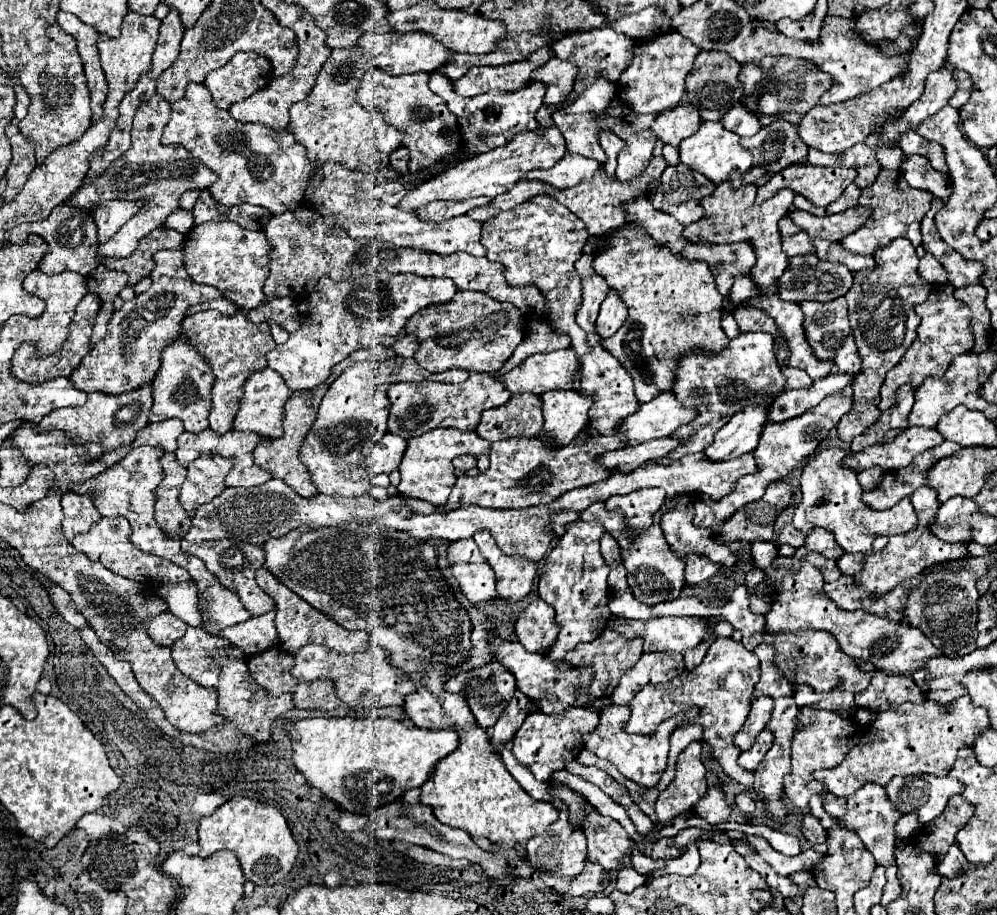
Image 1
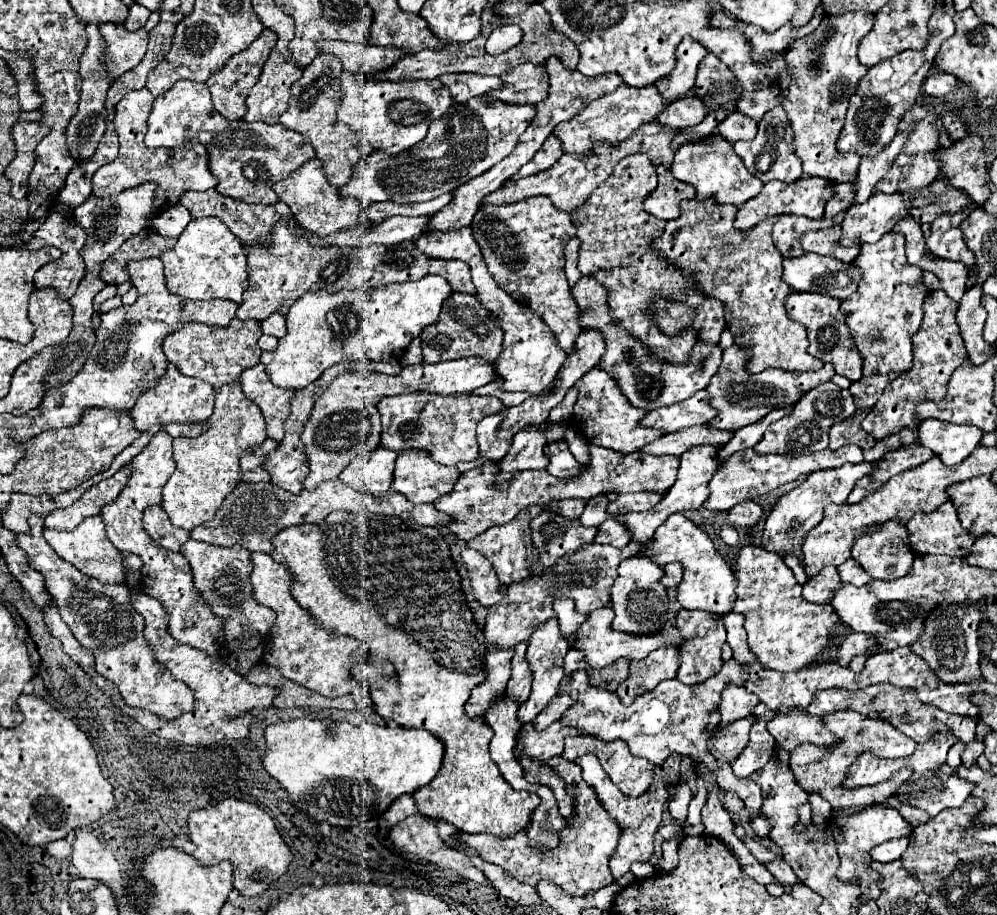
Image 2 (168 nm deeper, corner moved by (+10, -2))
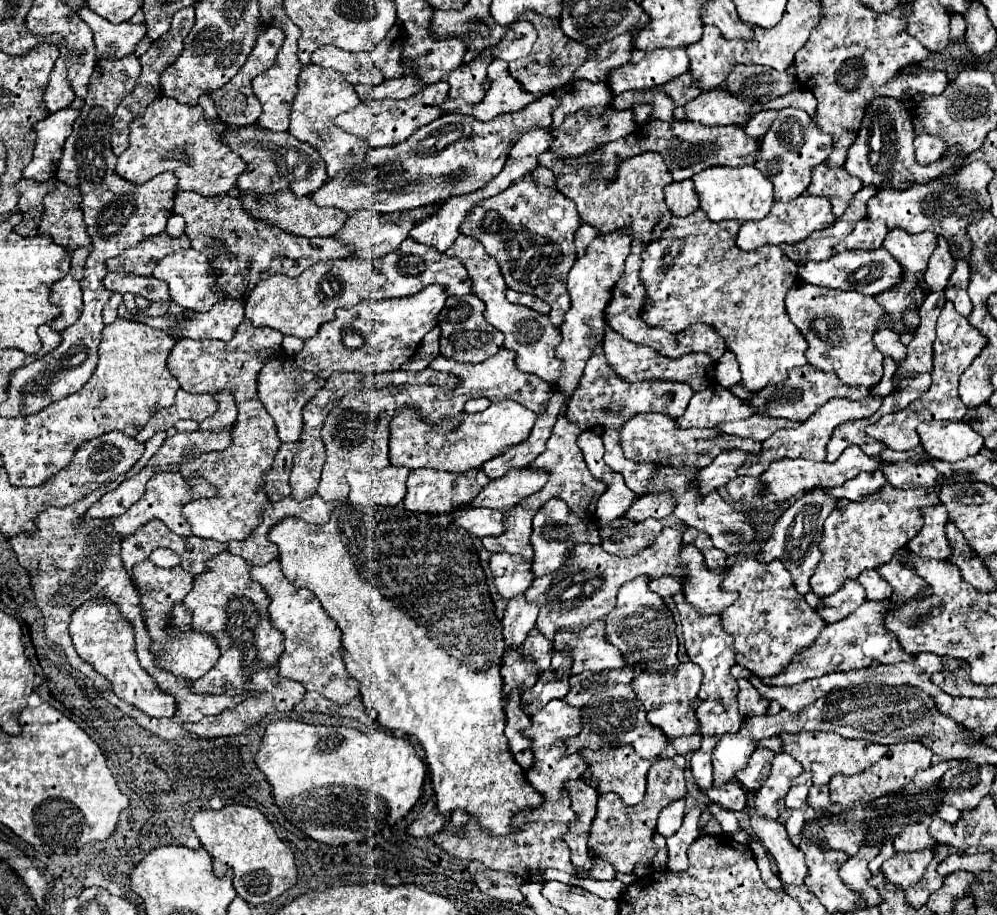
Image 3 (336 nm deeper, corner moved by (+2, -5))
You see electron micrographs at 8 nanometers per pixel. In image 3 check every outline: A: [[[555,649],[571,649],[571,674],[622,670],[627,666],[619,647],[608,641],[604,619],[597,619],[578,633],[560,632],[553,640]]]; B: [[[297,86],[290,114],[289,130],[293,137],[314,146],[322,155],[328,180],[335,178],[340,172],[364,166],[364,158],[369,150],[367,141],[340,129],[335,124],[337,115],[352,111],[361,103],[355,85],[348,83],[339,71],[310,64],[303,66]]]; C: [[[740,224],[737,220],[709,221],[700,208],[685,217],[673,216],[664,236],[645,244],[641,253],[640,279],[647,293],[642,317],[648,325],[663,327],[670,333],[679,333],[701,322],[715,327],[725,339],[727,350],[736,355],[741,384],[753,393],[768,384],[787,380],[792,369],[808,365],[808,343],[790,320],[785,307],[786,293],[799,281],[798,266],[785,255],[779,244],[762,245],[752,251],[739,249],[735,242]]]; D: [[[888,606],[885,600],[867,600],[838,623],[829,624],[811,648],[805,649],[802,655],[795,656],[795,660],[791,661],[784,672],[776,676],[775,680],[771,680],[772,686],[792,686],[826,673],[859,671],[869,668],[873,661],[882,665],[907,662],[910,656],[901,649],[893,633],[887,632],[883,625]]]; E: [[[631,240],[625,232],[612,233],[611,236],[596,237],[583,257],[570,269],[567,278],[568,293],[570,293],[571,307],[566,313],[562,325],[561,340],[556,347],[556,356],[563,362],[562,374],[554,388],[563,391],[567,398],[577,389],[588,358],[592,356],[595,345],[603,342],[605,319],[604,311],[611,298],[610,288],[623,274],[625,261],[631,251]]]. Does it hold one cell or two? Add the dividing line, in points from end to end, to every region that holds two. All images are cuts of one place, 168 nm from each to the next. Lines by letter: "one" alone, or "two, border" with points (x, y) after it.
A: one
B: one
C: one
D: one
E: one

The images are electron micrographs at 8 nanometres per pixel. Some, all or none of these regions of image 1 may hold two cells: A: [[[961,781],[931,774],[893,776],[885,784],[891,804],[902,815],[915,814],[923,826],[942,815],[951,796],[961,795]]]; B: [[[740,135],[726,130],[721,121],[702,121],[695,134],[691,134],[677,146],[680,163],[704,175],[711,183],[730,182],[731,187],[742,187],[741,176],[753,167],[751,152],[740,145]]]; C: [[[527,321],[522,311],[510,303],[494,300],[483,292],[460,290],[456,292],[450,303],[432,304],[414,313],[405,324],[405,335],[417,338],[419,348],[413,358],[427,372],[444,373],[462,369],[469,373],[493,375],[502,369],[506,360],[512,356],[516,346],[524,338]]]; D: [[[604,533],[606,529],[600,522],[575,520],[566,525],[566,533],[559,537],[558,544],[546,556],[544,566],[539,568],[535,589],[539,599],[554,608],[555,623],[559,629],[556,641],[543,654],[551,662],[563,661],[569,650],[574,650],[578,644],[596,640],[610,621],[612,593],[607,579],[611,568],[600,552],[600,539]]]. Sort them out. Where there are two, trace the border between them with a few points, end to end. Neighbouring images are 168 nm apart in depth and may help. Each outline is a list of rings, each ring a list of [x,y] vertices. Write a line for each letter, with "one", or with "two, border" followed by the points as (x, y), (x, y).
A: one
B: one
C: one
D: one

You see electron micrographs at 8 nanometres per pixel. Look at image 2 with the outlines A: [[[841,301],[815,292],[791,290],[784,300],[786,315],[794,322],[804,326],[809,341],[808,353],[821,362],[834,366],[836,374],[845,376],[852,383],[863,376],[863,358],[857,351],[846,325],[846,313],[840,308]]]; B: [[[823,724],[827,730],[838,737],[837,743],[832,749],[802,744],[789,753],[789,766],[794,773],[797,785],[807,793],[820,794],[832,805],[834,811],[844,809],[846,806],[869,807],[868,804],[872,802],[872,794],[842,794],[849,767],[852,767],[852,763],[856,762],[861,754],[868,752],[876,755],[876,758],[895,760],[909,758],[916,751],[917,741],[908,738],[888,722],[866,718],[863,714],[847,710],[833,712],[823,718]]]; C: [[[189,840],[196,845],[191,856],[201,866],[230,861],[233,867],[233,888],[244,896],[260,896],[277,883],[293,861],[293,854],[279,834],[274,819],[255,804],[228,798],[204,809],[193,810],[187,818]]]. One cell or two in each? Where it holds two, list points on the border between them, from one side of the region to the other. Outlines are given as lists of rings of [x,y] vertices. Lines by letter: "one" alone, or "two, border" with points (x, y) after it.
A: one
B: one
C: one

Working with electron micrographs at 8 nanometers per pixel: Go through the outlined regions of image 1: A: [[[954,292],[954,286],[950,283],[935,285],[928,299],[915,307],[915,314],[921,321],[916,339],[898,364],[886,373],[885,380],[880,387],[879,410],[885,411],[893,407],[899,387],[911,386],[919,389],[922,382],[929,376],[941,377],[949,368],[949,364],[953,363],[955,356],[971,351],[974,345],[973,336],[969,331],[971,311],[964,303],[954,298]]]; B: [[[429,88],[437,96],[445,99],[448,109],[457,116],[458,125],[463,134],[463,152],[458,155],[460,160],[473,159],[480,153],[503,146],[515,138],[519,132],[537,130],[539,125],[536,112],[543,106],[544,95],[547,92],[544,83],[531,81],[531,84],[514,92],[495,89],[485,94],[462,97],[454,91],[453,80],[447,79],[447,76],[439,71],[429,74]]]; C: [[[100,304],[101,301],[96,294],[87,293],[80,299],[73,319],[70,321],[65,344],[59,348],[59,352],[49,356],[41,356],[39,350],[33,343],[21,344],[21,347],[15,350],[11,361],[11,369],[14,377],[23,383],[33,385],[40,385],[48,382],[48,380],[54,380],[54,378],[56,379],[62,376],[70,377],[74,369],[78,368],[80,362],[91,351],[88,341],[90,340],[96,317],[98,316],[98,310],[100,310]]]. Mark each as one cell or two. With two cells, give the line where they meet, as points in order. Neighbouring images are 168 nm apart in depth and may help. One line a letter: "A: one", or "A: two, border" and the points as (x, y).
A: one
B: one
C: one

